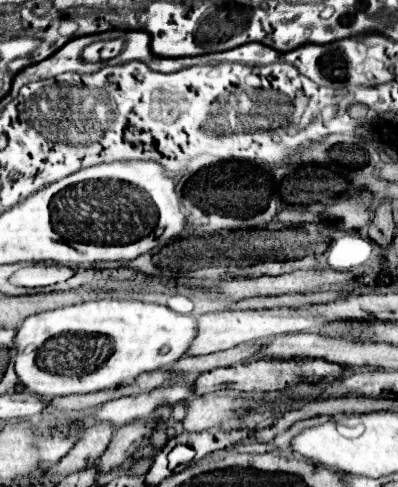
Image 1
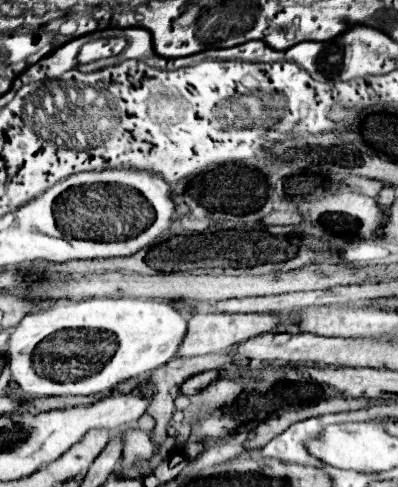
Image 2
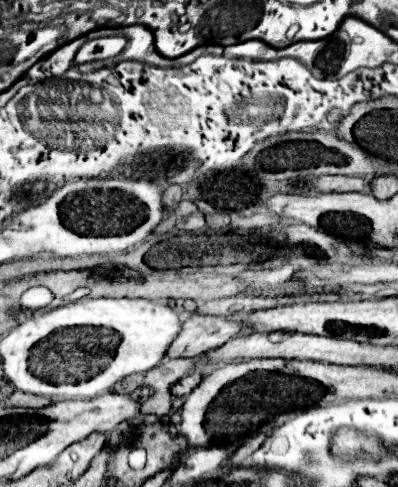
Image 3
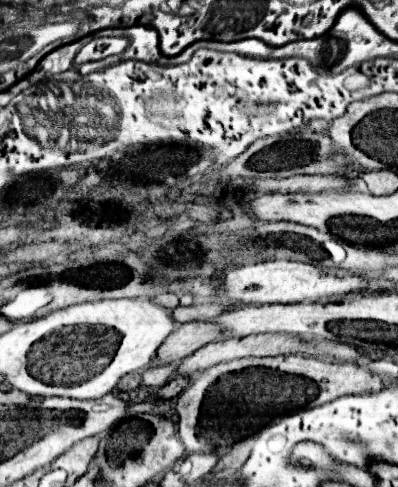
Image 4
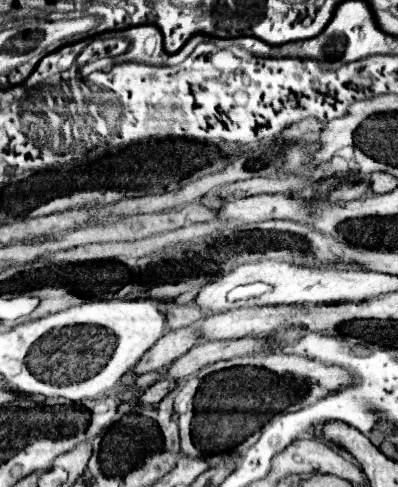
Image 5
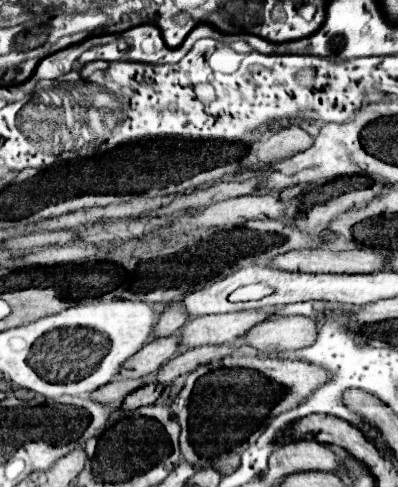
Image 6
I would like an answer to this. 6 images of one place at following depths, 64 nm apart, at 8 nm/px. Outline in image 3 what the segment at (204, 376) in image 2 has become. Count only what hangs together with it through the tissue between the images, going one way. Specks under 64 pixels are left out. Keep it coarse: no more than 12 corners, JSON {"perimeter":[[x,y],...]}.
{"perimeter":[[192,372],[172,386],[174,396],[188,396],[200,384],[202,374]]}

